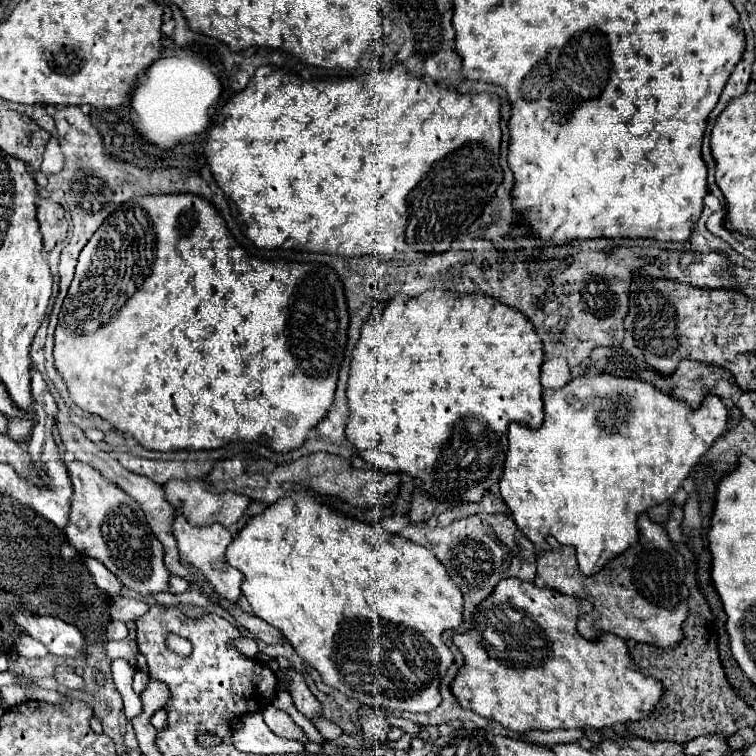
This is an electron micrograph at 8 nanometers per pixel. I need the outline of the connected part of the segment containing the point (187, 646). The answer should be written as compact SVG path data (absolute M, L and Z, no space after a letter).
M167 637L166 643L172 651L180 656L186 657L192 652L192 644L185 638Z

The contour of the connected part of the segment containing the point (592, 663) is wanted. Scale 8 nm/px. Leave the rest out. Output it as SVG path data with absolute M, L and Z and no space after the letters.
M504 579L502 583L498 583L498 587L494 587L494 591L486 597L486 601L482 601L476 611L474 611L474 621L472 621L472 629L466 633L456 633L452 635L452 643L460 649L460 653L464 655L464 665L458 669L454 681L450 683L450 691L452 695L458 699L458 703L464 709L472 709L474 713L482 715L482 717L492 717L494 721L502 723L502 727L514 731L514 733L524 733L530 729L540 729L540 731L552 731L552 729L582 729L582 727L608 727L608 725L618 725L618 723L626 723L626 721L638 721L642 717L646 717L654 705L658 703L660 695L662 695L662 685L656 683L656 679L650 679L642 673L638 673L636 669L632 669L632 661L630 661L630 653L626 643L616 637L616 635L600 635L598 639L584 639L578 631L576 631L576 617L582 614L580 611L581 602L577 597L558 593L546 587L536 587L534 583L526 583L520 579Z

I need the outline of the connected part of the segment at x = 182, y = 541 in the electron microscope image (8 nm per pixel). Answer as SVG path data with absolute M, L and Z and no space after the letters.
M174 507L172 533L178 541L180 563L184 567L194 567L204 577L204 583L210 585L214 595L218 595L220 599L226 599L230 603L236 603L240 597L240 585L242 585L244 575L226 563L226 547L232 541L232 533L226 527L222 527L220 523L212 523L206 527L194 527L194 525L186 523L186 517L180 513L180 507Z

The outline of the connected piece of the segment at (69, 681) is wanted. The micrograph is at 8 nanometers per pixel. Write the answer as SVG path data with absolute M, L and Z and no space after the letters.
M56 667L56 679L60 685L64 685L70 691L82 691L84 679L74 673L72 667Z

